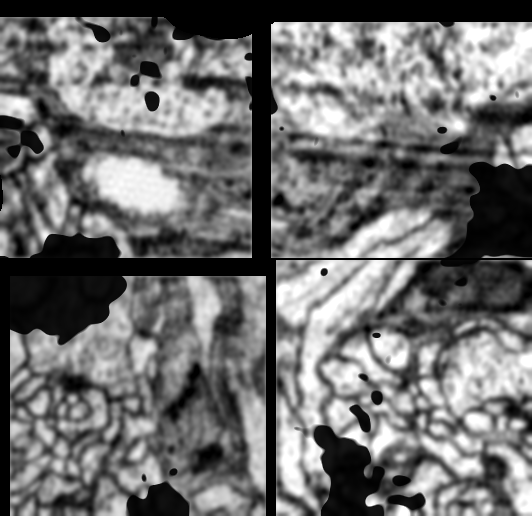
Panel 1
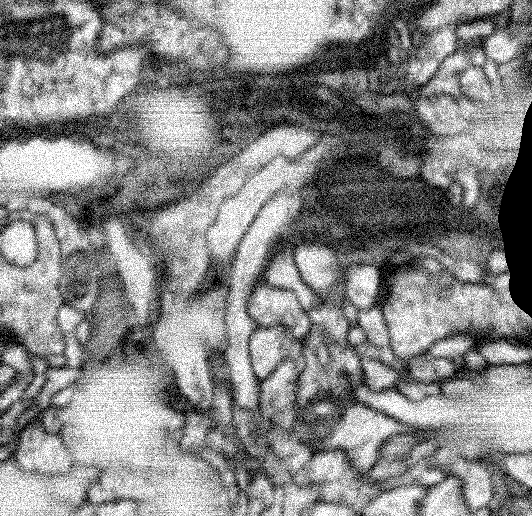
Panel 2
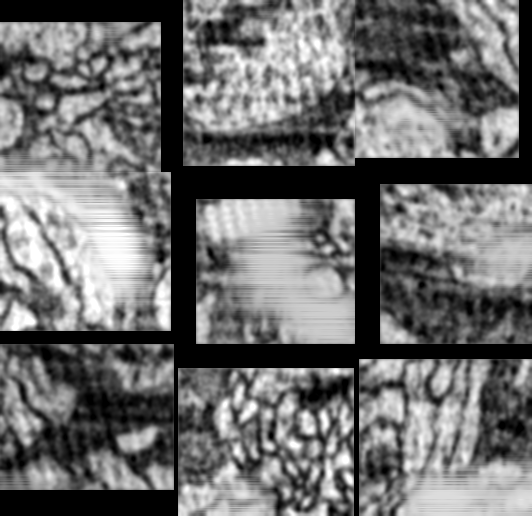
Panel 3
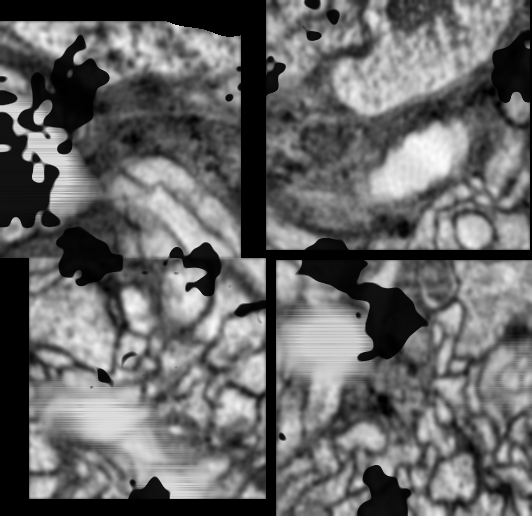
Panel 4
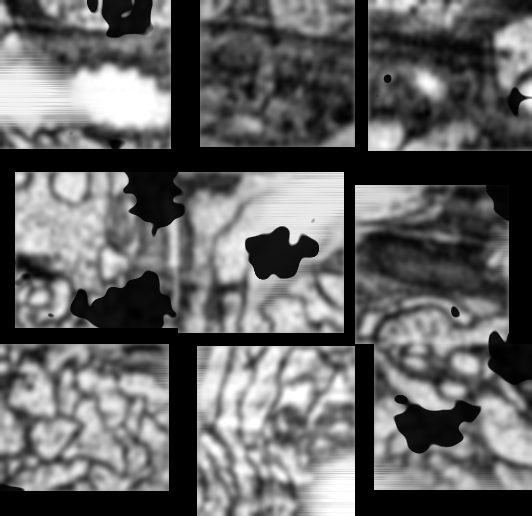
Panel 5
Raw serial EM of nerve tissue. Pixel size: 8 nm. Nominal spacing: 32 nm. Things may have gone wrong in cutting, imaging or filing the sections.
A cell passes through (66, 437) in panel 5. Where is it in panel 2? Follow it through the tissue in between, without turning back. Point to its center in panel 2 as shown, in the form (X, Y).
(69, 488)

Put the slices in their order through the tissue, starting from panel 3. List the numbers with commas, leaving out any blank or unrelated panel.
3, 5, 1, 4, 2

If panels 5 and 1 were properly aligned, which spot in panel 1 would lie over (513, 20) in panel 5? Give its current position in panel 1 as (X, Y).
(527, 124)

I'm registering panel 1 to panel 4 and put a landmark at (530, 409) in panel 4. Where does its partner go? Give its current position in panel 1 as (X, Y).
(52, 430)

